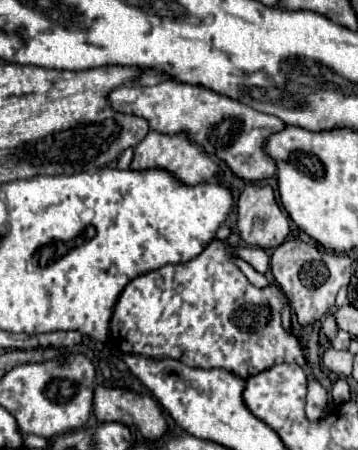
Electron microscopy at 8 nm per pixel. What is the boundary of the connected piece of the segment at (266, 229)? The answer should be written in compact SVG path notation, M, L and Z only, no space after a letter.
M250 183L238 199L240 237L262 249L278 247L288 235L288 219L280 211L268 183Z

